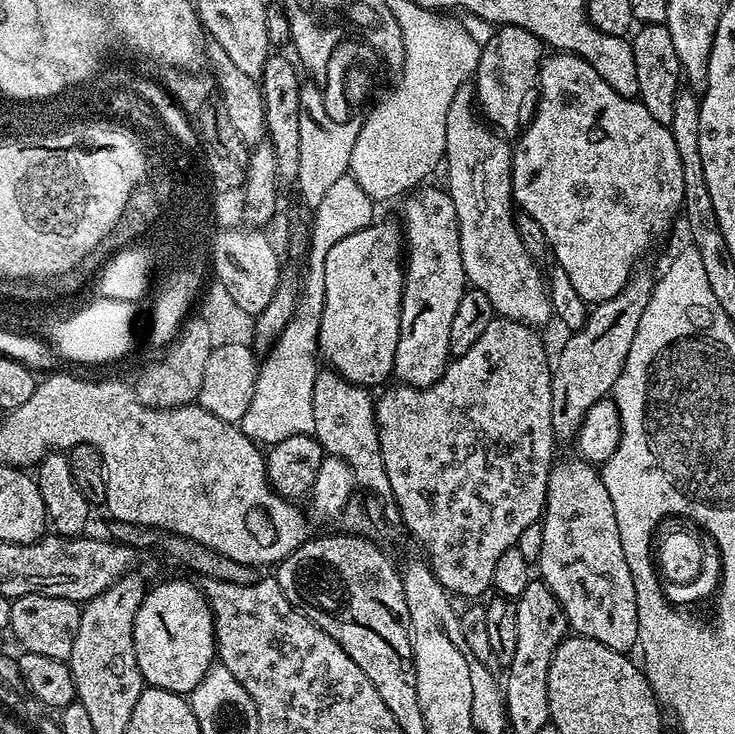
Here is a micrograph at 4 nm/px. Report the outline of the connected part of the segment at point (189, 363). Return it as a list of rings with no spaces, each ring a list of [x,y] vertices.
[[[200,314],[189,315],[177,338],[161,355],[165,356],[154,361],[149,368],[141,370],[140,377],[134,383],[138,402],[142,402],[142,406],[169,409],[199,401],[202,373],[206,371],[206,362],[212,350],[209,327],[203,317]]]

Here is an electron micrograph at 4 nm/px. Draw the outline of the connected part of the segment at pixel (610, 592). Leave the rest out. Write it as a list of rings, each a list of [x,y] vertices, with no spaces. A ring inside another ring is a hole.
[[[557,459],[553,463],[540,529],[542,550],[538,561],[538,576],[555,594],[566,614],[569,629],[575,635],[602,642],[602,646],[610,646],[610,650],[615,652],[631,653],[631,648],[635,649],[638,644],[638,602],[634,598],[634,578],[630,578],[630,566],[626,562],[626,554],[622,554],[622,534],[618,530],[614,502],[610,502],[610,490],[606,490],[603,475],[587,460]]]

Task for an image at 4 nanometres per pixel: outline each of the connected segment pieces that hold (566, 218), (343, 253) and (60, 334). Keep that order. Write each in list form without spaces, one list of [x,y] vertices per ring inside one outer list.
[[[571,52],[548,55],[543,57],[540,65],[540,99],[536,101],[536,116],[528,123],[528,129],[520,133],[512,149],[512,198],[524,214],[532,216],[534,221],[542,226],[551,255],[556,255],[555,263],[562,270],[566,270],[574,290],[578,290],[585,302],[595,306],[614,298],[624,289],[634,269],[639,265],[636,263],[639,262],[640,255],[681,215],[684,206],[682,158],[678,158],[678,146],[674,146],[671,127],[652,117],[650,110],[646,110],[646,106],[640,103],[639,99],[618,94],[618,90],[610,90],[610,85],[602,82],[598,70],[594,70],[594,66],[590,66],[590,62],[586,62],[581,56],[574,56]]]
[[[373,222],[368,227],[350,234],[326,254],[325,309],[322,310],[318,352],[328,359],[327,367],[343,380],[361,386],[383,385],[387,376],[393,375],[394,354],[398,350],[400,337],[400,311],[404,293],[404,273],[406,271],[406,240],[399,223],[379,224]]]
[[[104,298],[104,304],[99,304],[96,300],[96,308],[91,308],[88,303],[80,308],[71,318],[66,318],[60,322],[54,320],[45,333],[44,340],[46,344],[53,348],[55,355],[59,359],[64,358],[76,364],[106,364],[124,357],[131,350],[132,336],[134,334],[132,326],[136,316],[136,309],[138,309],[135,303]]]

